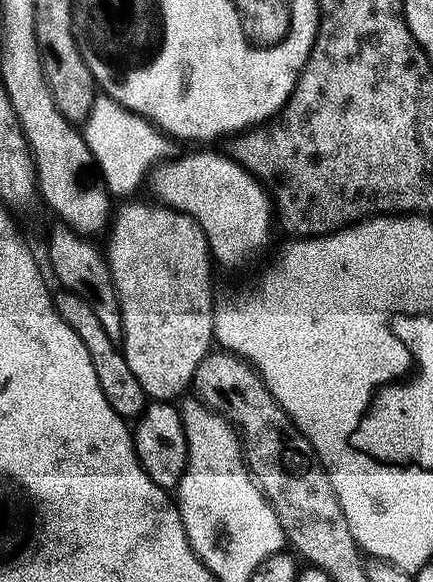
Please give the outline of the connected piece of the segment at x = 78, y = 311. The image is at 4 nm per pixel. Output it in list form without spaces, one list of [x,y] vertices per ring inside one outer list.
[[[63,288],[57,291],[54,294],[54,301],[58,316],[62,316],[62,320],[70,324],[70,328],[74,328],[74,336],[78,336],[82,344],[86,344],[86,352],[90,352],[90,364],[94,364],[94,376],[98,376],[102,396],[106,396],[110,408],[114,408],[119,418],[125,420],[139,418],[144,413],[146,395],[142,384],[134,380],[134,372],[130,372],[130,364],[126,364],[121,347],[112,342],[110,336],[106,336],[106,328],[102,328],[98,316],[94,316],[94,308],[90,308],[90,304],[81,294]]]

